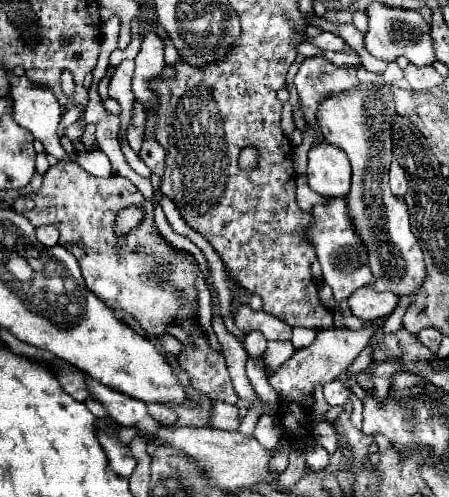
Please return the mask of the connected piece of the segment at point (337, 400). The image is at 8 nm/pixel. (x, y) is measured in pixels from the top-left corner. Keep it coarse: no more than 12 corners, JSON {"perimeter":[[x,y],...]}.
{"perimeter":[[335,379],[323,387],[325,401],[331,407],[345,405],[351,393],[343,379]]}

